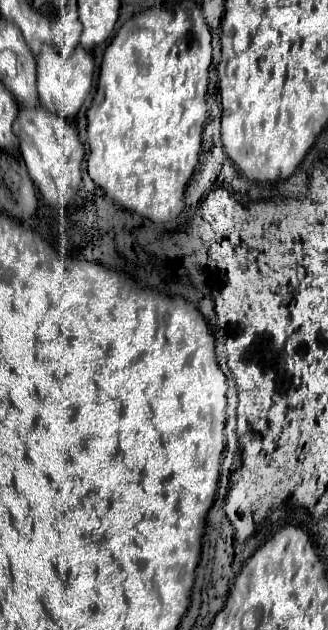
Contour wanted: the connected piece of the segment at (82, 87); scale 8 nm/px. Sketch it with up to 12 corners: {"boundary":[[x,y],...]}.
{"boundary":[[51,46],[37,58],[39,102],[75,118],[93,86],[83,46],[63,58]]}

